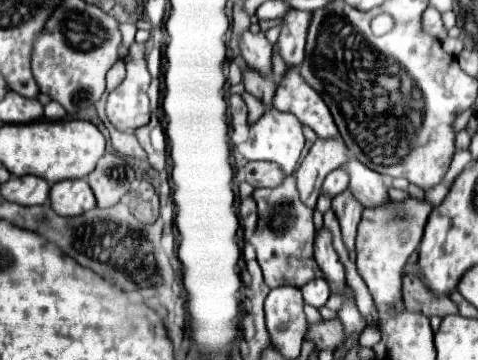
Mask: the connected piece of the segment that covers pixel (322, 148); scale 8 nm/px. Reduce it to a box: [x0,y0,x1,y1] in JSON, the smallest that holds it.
[295,136,349,208]

